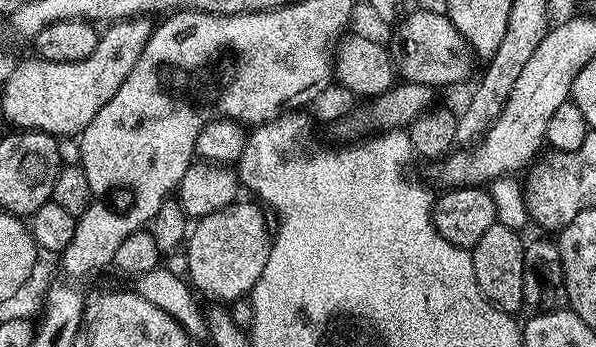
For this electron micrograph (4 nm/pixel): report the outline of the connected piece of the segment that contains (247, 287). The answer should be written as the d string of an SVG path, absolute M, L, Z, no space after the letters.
M235 202L227 208L216 210L216 214L201 217L195 223L198 224L195 228L193 225L184 244L185 275L189 283L195 293L203 297L215 296L218 302L233 302L249 297L268 262L272 232L266 229L267 213L257 203L242 203Z

